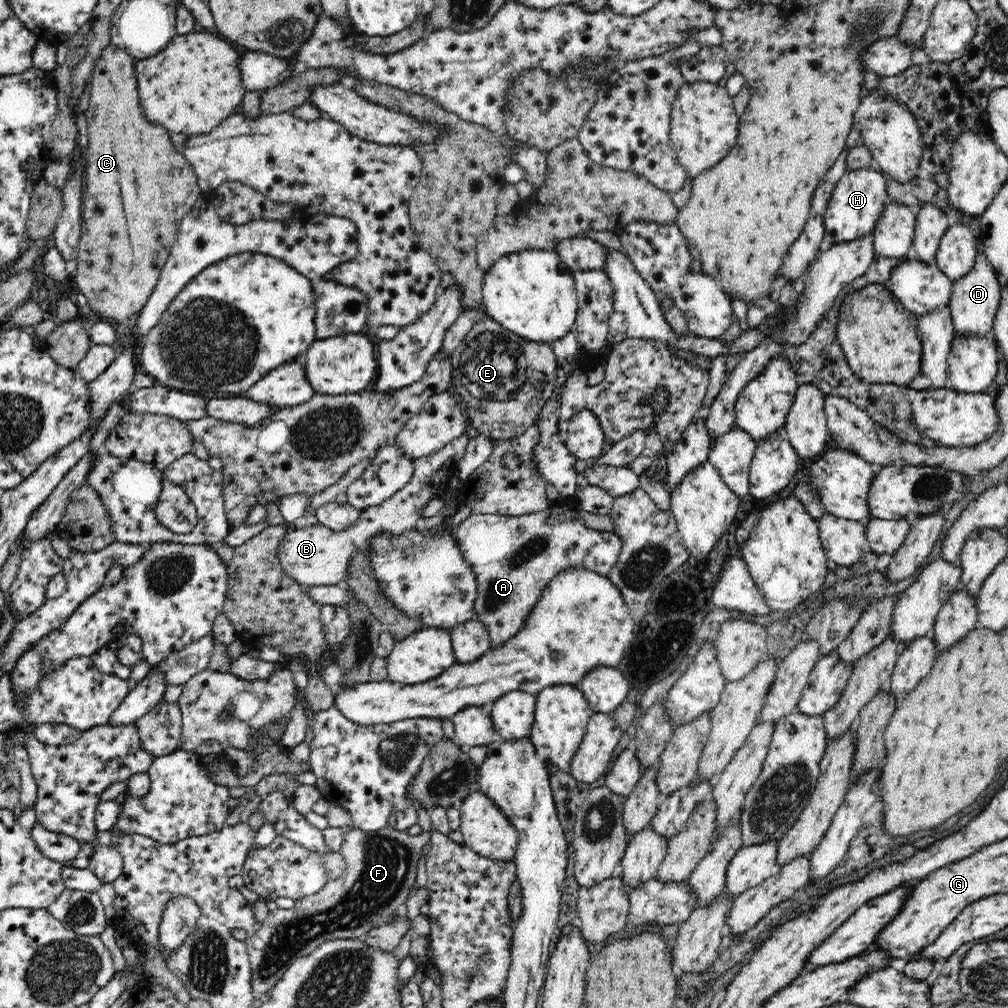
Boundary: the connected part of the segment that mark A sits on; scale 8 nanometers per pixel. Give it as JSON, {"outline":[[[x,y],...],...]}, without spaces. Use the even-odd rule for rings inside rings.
{"outline":[[[567,499],[525,516],[475,515],[462,521],[454,534],[460,553],[470,563],[476,577],[475,611],[477,620],[488,629],[492,649],[506,644],[524,628],[528,616],[543,595],[544,587],[556,575],[568,569],[582,568],[606,577],[616,564],[623,547],[622,539],[614,531],[586,527],[571,500]]]}

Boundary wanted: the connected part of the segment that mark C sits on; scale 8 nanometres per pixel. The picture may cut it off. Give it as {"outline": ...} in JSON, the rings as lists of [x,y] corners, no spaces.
{"outline":[[[110,43],[102,52],[91,76],[91,94],[87,117],[89,142],[84,152],[86,190],[77,271],[71,278],[87,299],[87,304],[102,320],[127,324],[129,318],[139,315],[154,292],[162,267],[166,264],[172,245],[176,242],[179,224],[194,206],[196,198],[204,194],[198,186],[196,173],[183,153],[172,147],[169,132],[144,118],[134,77],[136,59]]]}

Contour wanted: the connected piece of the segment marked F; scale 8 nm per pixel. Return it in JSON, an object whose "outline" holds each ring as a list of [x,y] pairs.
{"outline":[[[388,825],[386,828],[378,829],[374,832],[368,833],[354,826],[354,828],[351,830],[345,828],[343,835],[344,846],[342,846],[340,854],[342,854],[342,857],[346,862],[346,872],[344,872],[342,876],[338,878],[338,880],[329,880],[329,882],[319,892],[316,892],[316,894],[298,899],[295,902],[294,908],[292,908],[292,910],[282,910],[282,908],[280,908],[276,912],[272,912],[272,914],[269,913],[268,918],[264,920],[264,924],[262,924],[261,928],[256,931],[254,935],[247,937],[245,940],[250,961],[250,977],[252,977],[251,988],[256,999],[264,1000],[266,997],[268,997],[270,992],[274,989],[274,986],[276,986],[276,984],[282,980],[281,978],[283,977],[285,970],[288,968],[288,965],[293,960],[310,954],[323,942],[326,942],[327,940],[338,939],[358,939],[364,937],[370,931],[382,928],[382,926],[394,926],[394,924],[398,924],[398,909],[406,902],[406,900],[408,900],[408,896],[410,896],[411,891],[414,888],[414,884],[416,883],[417,878],[418,860],[420,858],[420,854],[422,854],[423,846],[430,843],[430,832],[421,832],[416,836],[409,836],[404,831],[394,828],[392,825]]]}

